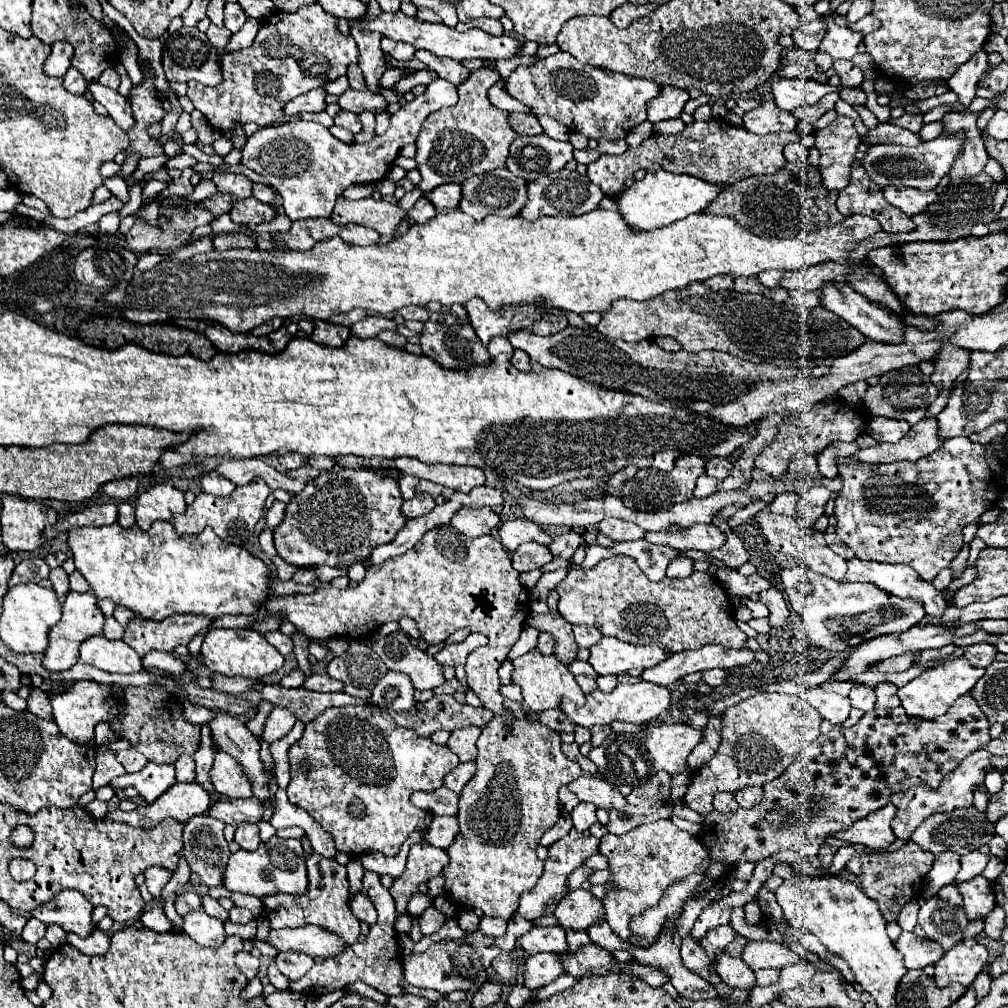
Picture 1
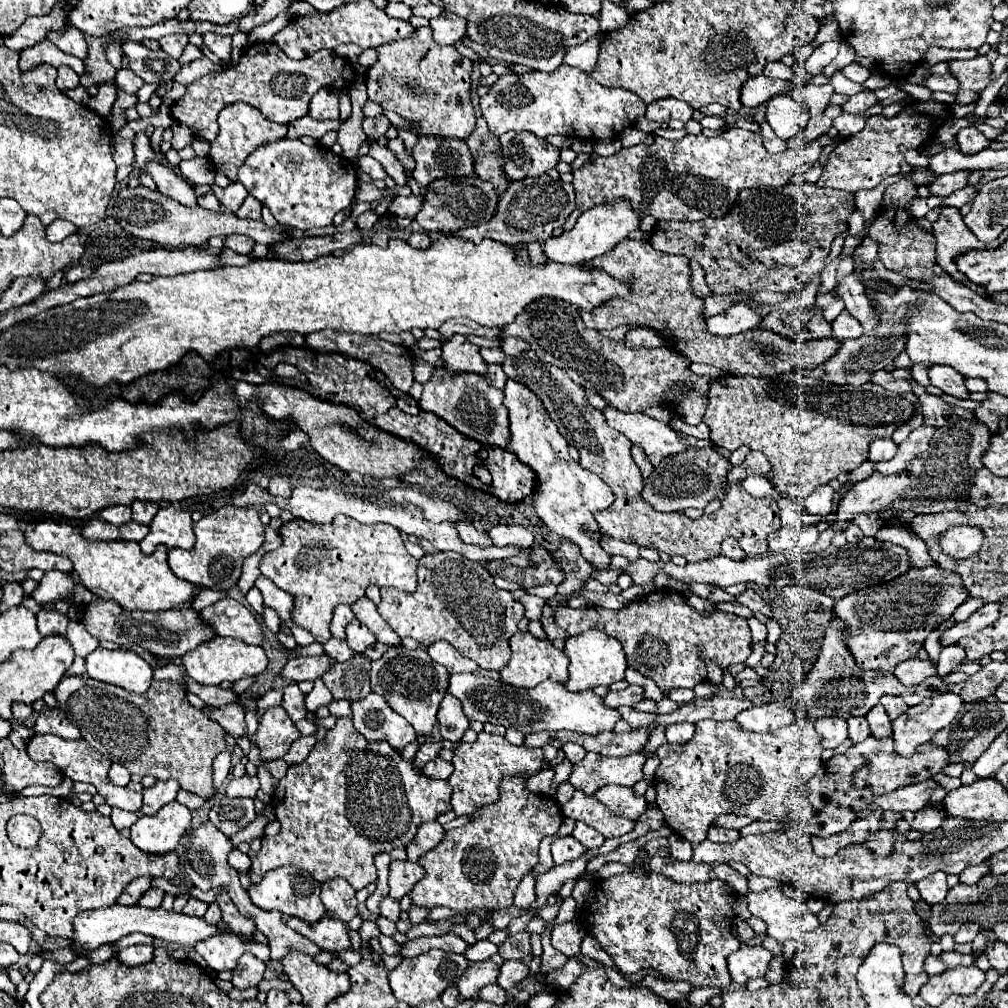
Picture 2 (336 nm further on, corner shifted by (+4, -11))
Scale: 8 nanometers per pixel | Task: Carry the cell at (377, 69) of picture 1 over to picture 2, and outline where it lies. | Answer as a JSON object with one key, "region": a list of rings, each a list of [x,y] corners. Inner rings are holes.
{"region":[[[371,141],[369,143],[369,155],[383,165],[383,169],[387,171],[387,175],[391,175],[397,181],[397,185],[405,185],[407,177],[403,173],[403,165],[401,165],[401,161],[385,145],[379,145],[377,141]]]}

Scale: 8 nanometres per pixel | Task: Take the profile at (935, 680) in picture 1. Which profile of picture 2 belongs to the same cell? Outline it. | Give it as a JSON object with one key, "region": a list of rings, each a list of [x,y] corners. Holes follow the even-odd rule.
{"region":[[[939,693],[931,699],[925,699],[919,705],[913,705],[893,723],[895,751],[909,757],[915,749],[931,741],[931,737],[947,727],[959,713],[963,701],[955,693]]]}

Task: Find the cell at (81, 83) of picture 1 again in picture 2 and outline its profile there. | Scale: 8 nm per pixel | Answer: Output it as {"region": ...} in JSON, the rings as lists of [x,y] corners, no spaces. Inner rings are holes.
{"region":[[[63,65],[57,71],[59,71],[59,75],[57,75],[57,87],[61,91],[69,91],[69,89],[75,89],[79,85],[79,75],[71,67]]]}

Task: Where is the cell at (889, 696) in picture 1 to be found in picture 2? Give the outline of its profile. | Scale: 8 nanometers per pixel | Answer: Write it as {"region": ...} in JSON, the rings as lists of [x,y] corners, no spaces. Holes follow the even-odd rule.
{"region":[[[875,705],[875,707],[871,709],[871,713],[867,713],[865,717],[867,717],[869,727],[871,727],[871,733],[873,733],[875,737],[891,735],[891,731],[893,731],[891,725],[893,725],[893,723],[891,723],[889,715],[885,713],[885,709],[883,709],[881,705]]]}

